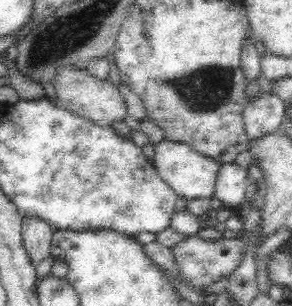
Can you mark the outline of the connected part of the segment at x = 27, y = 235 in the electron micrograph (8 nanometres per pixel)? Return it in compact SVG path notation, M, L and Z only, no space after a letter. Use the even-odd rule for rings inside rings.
M27 215L23 217L22 239L24 248L35 269L51 255L51 239L54 232L50 222L46 222L38 216Z

